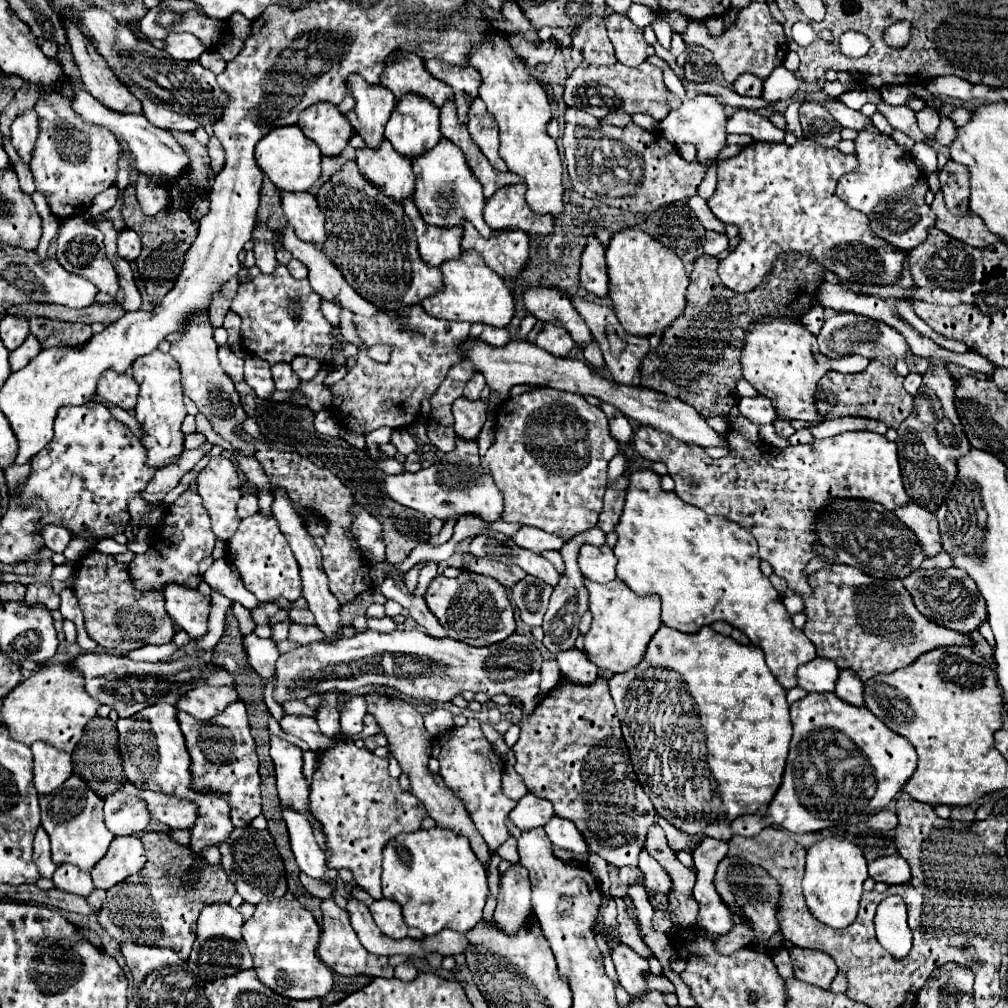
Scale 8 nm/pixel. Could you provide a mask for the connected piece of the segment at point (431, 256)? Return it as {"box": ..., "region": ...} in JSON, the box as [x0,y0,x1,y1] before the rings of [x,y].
{"box":[404,198,462,266],"region":[[[408,198],[404,200],[404,212],[414,224],[416,238],[418,238],[418,252],[424,262],[432,266],[440,266],[444,260],[460,256],[460,240],[462,240],[462,228],[438,228],[422,220],[418,208]]]}

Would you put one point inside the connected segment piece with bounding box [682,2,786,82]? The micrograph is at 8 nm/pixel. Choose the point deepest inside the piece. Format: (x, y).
(755, 43)

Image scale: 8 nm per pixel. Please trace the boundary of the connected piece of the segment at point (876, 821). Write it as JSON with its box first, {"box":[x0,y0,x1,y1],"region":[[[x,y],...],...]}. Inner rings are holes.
{"box":[866,810,898,832],"region":[[[880,810],[880,812],[872,814],[866,822],[866,826],[870,826],[872,830],[880,830],[880,832],[892,830],[892,828],[896,828],[896,824],[898,824],[898,818],[892,810]]]}

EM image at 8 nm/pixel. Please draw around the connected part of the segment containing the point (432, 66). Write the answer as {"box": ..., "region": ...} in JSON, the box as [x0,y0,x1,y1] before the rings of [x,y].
{"box":[424,60,480,122],"region":[[[426,60],[424,66],[432,76],[438,80],[444,80],[446,84],[452,86],[454,90],[454,102],[458,108],[458,118],[460,122],[468,122],[468,108],[472,100],[478,96],[478,86],[480,86],[480,74],[476,72],[474,66],[458,66],[458,64],[448,64],[444,60]]]}

